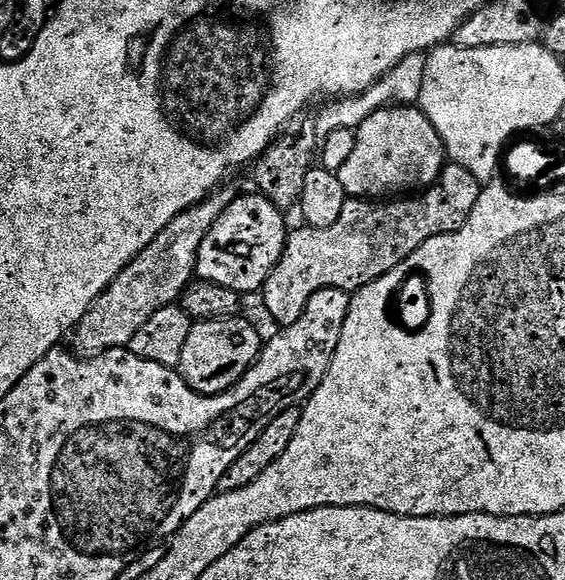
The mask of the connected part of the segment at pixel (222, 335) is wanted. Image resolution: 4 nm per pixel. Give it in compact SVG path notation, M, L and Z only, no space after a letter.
M239 315L228 319L194 322L192 331L188 331L188 340L184 342L184 351L177 368L184 383L188 383L192 391L203 393L205 397L227 393L254 366L262 351L264 337L258 334L252 322L244 318Z

